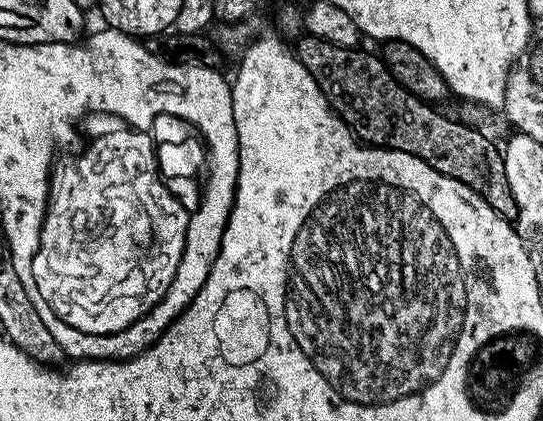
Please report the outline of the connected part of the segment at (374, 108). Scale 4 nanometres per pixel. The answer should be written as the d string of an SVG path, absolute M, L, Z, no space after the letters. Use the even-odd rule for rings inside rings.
M312 36L298 37L296 42L295 53L303 68L311 72L311 76L325 93L325 99L333 105L334 112L341 116L360 141L370 146L381 146L385 150L398 150L411 156L419 156L419 160L431 164L435 172L443 172L443 176L451 176L451 180L467 184L467 188L483 196L483 200L487 200L487 204L491 204L491 208L495 208L499 216L510 220L516 219L517 205L515 196L511 196L511 184L507 184L507 168L502 147L496 146L487 135L480 134L482 131L478 127L466 126L464 122L458 122L456 117L450 115L448 118L437 111L440 109L407 92L407 88L403 88L399 80L391 76L391 72L385 67L384 58L376 53L368 54L367 51L361 50L362 48L331 44L326 38Z

